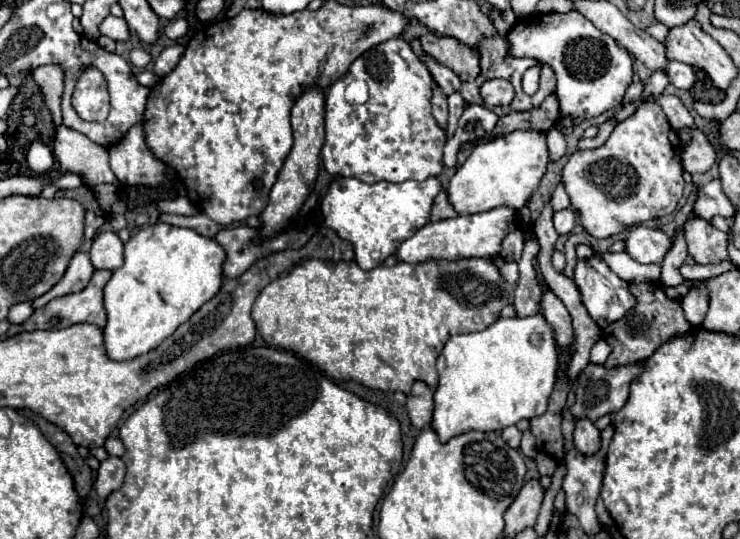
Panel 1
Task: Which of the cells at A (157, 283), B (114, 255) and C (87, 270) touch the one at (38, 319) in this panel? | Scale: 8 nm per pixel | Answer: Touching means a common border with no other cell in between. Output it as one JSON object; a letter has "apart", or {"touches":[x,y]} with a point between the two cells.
{"A":{"touches":[103,300]},"B":{"touches":[103,268]},"C":{"touches":[67,293]}}

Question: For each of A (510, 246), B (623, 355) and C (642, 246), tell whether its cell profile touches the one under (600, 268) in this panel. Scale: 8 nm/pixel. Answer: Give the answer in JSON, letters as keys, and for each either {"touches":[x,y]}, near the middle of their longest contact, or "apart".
{"A":"apart","B":{"touches":[628,311]},"C":"apart"}

